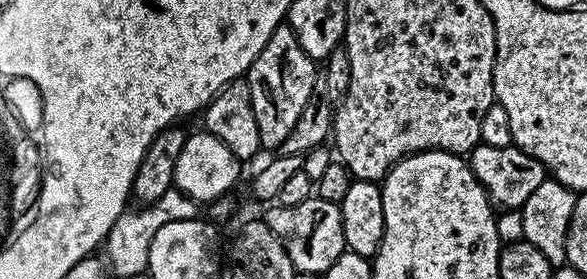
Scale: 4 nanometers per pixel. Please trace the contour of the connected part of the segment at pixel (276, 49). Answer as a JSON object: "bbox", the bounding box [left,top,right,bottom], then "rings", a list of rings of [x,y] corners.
{"bbox":[247,25,319,149],"rings":[[[282,25],[274,29],[249,66],[247,78],[262,148],[280,149],[283,141],[287,141],[287,133],[295,129],[295,121],[299,113],[303,113],[307,97],[311,97],[315,81],[319,78],[318,64],[303,53],[303,45],[299,45],[299,37],[295,37],[293,30],[288,25]]]}

